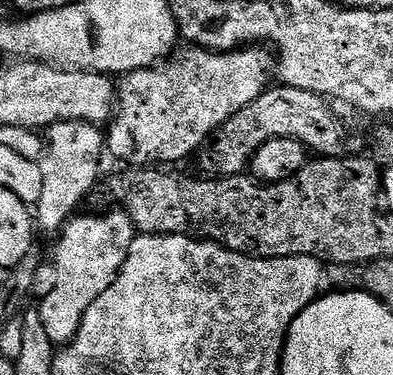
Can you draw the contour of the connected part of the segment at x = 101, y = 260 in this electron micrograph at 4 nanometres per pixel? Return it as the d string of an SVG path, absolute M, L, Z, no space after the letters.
M113 209L107 215L82 215L77 214L69 218L62 232L59 234L60 242L56 245L56 278L44 297L44 302L38 305L42 327L46 327L46 335L52 340L53 346L63 347L72 341L82 321L82 315L94 303L94 299L106 291L106 287L122 267L128 254L128 245L134 236L132 220L121 209Z

